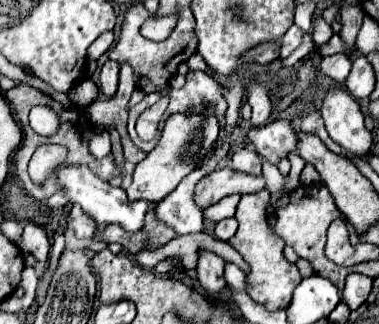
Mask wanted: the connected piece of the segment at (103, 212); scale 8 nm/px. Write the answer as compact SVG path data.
M87 166L59 168L57 170L57 182L59 182L59 192L55 192L47 200L47 204L51 208L61 208L65 204L79 204L99 224L115 224L117 222L123 228L127 228L129 232L137 232L143 226L143 218L145 218L145 212L149 210L149 202L145 202L145 200L131 202L123 188L113 188L109 182L103 182Z

